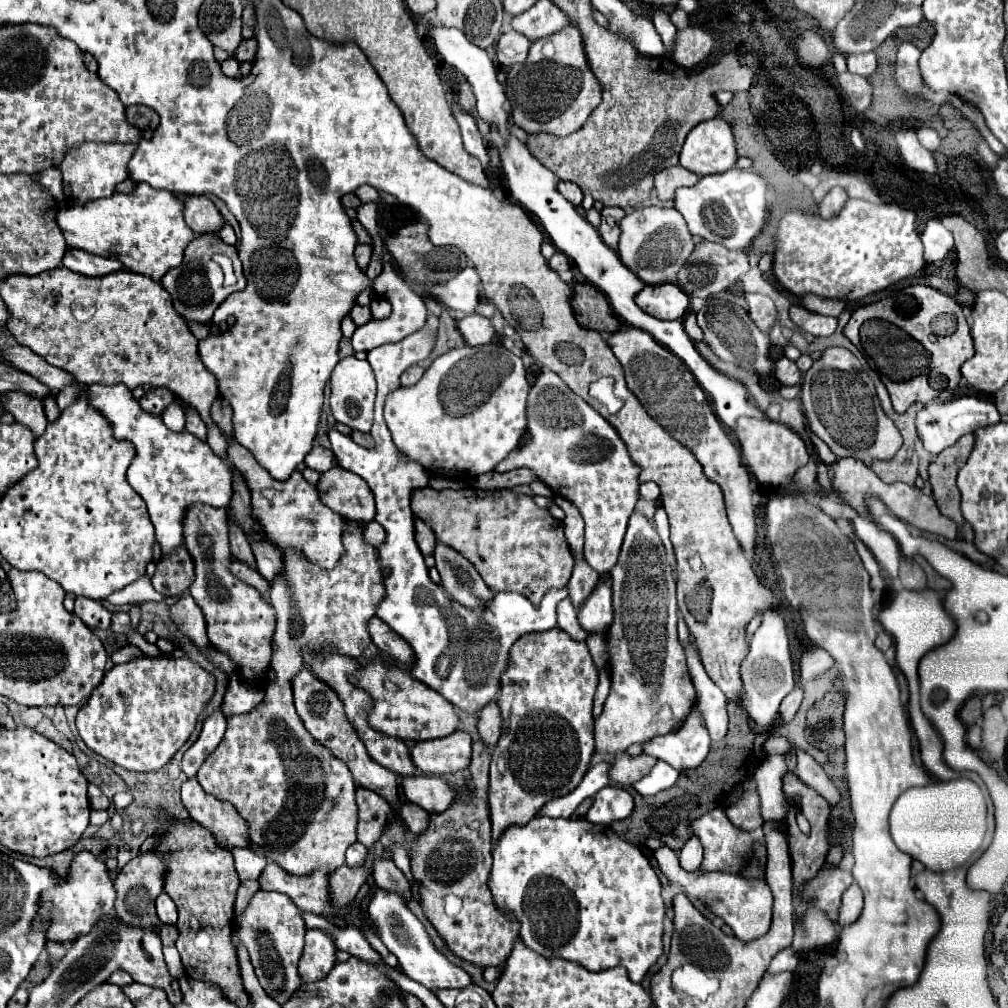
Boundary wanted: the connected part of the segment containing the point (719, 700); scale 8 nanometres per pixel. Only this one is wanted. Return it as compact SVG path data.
M694 646L686 648L686 661L694 688L696 688L696 708L702 712L702 716L706 720L706 728L710 732L712 742L720 742L728 730L726 696L706 674L697 648Z

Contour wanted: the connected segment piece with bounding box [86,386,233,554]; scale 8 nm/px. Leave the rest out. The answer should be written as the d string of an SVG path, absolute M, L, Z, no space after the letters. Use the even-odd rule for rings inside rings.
M86 386L88 400L114 428L114 438L130 440L138 454L128 468L130 486L144 498L156 530L156 542L168 554L184 544L184 518L194 502L226 508L232 498L233 474L229 465L200 442L182 444L182 434L166 430L160 418L142 412L126 386ZM160 432L160 436L158 436Z

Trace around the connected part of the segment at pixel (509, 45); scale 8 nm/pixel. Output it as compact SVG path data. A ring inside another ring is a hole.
M506 32L500 36L496 44L496 58L504 70L508 70L516 62L524 62L530 48L530 40L518 32Z

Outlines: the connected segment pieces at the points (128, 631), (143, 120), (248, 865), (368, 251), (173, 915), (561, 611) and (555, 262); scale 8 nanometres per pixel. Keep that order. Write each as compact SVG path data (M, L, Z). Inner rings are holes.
M116 612L116 614L112 616L112 626L110 626L110 630L112 630L114 634L124 634L124 636L128 636L128 640L130 640L132 644L136 644L146 656L150 656L150 654L154 652L154 646L148 644L148 642L132 628L130 616L128 616L126 612Z
M128 106L126 108L126 120L136 126L138 130L154 130L160 122L158 114L148 106Z
M238 850L234 854L234 860L236 860L236 872L240 880L256 880L260 870L266 866L266 858L262 858L252 850Z
M358 244L356 246L356 260L358 260L358 266L362 270L366 270L368 262L370 262L370 256L372 256L372 248L368 244Z
M162 892L156 898L156 910L158 910L158 918L162 924L176 924L176 918L178 918L176 904L172 902L172 898L168 898L166 892Z
M564 598L558 608L558 626L568 632L574 640L586 640L586 632L582 630L582 626L578 624L578 614L576 614L576 608L572 606L570 598Z
M556 252L556 254L548 260L548 264L550 264L550 268L552 268L552 270L556 270L558 274L560 274L560 272L566 272L566 270L570 268L568 258L566 258L562 252Z

